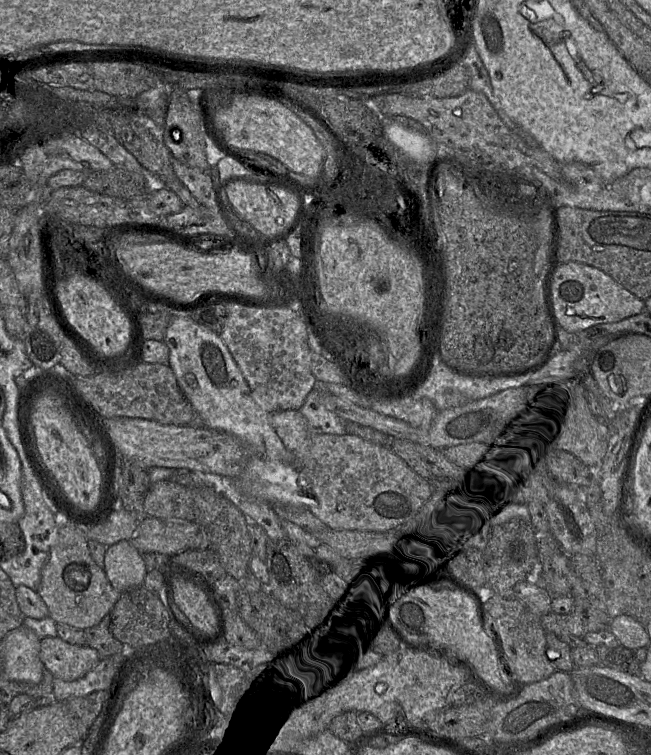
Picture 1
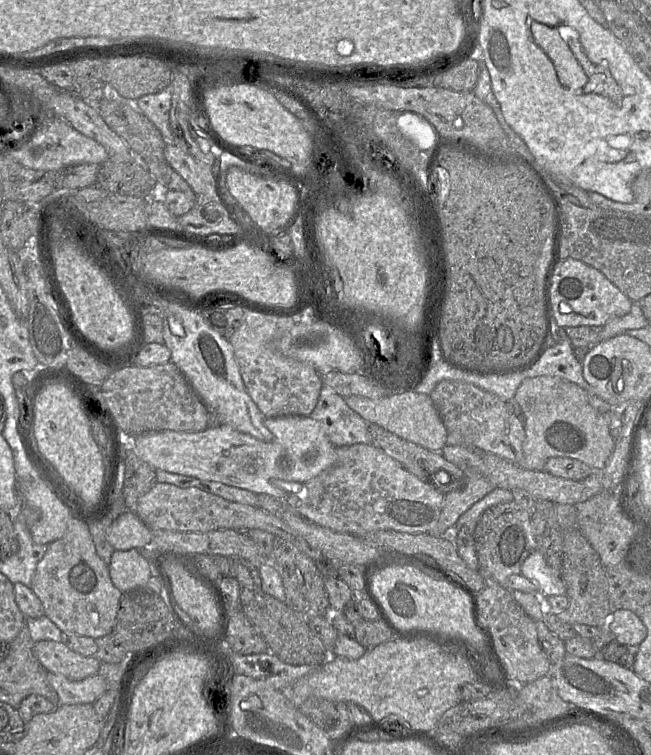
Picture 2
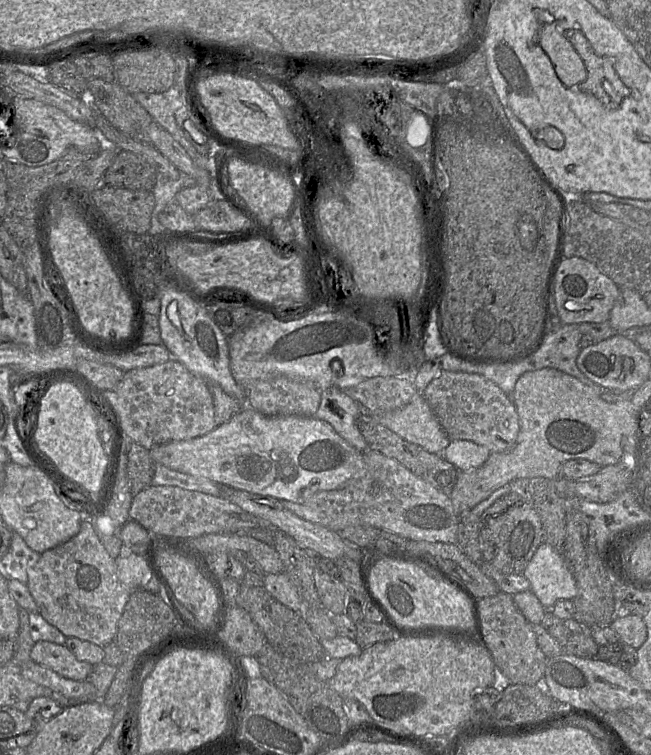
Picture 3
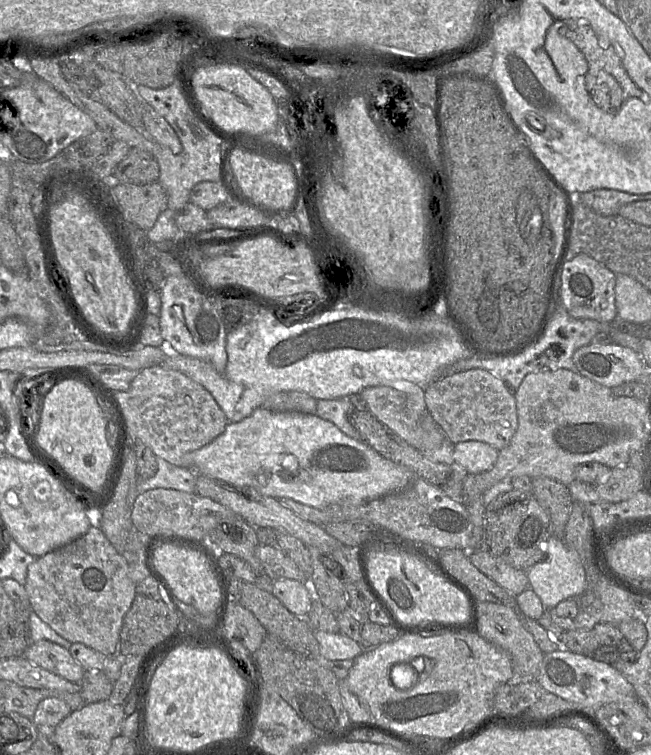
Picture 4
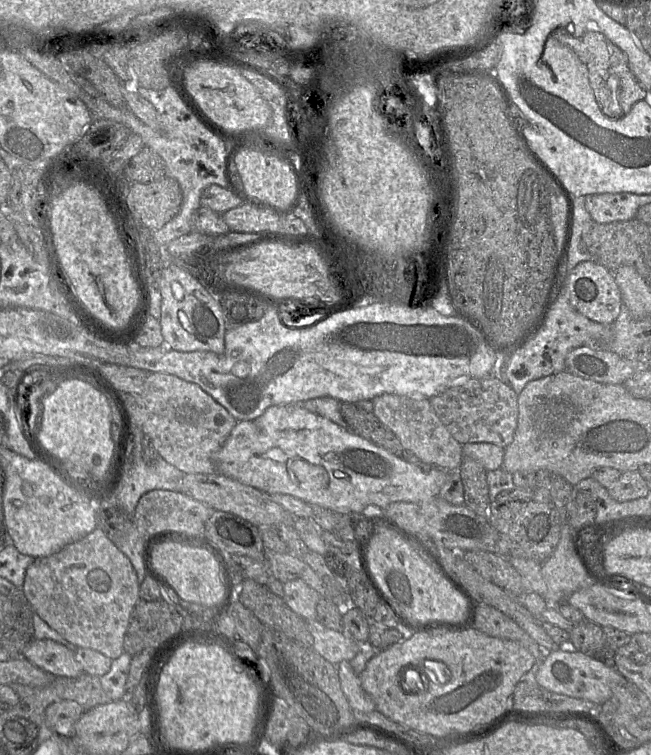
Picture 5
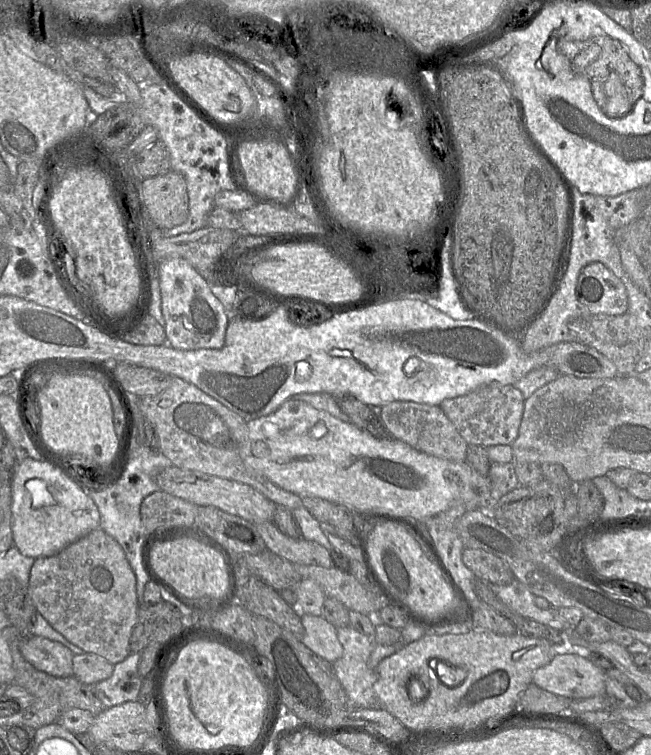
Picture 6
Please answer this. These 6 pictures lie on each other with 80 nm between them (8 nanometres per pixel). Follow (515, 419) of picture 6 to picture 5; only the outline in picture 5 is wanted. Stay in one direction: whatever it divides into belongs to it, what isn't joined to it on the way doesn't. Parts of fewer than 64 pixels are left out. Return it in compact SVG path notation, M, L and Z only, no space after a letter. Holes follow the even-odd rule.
M462 376L444 392L429 399L438 418L461 444L486 442L506 448L513 441L518 423L518 394L501 376L474 378Z

